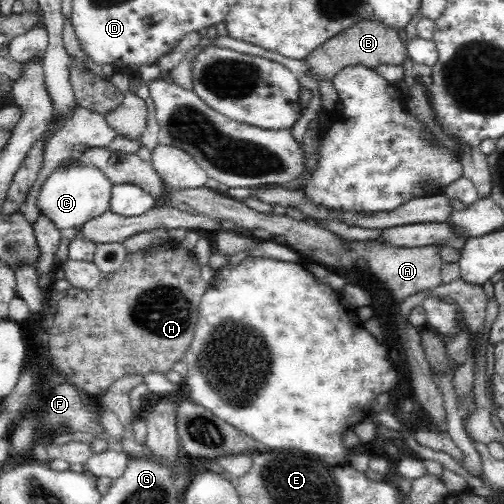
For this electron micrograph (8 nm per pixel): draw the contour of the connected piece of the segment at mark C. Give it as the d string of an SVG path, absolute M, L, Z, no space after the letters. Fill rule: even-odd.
M60 166L48 175L38 192L36 207L38 207L39 216L47 216L60 232L70 234L78 231L92 218L97 218L110 210L109 200L112 186L109 178L97 166Z

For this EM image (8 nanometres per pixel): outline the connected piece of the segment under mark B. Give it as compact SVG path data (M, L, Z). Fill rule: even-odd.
M372 19L357 22L354 26L334 35L334 38L330 38L304 58L307 66L306 75L316 82L320 80L333 82L340 71L347 66L362 65L373 69L381 64L400 65L406 56L406 49L402 42L394 27L384 26Z

